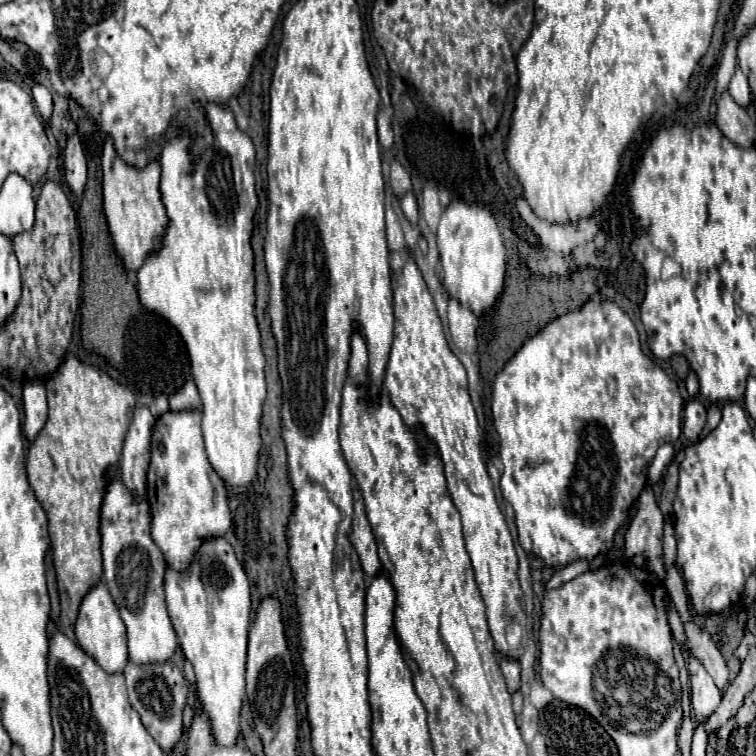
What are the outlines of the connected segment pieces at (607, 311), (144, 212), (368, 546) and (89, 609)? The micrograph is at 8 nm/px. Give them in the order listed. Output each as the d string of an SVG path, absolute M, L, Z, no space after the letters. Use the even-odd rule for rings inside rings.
M590 299L582 309L570 311L550 325L546 325L538 335L528 339L520 351L504 365L504 369L496 375L494 391L492 391L492 413L494 413L494 427L500 437L500 457L504 463L500 487L506 501L514 507L516 525L518 525L518 541L528 555L538 557L544 567L564 567L574 563L576 559L594 559L598 553L604 553L612 547L612 539L620 525L626 523L630 507L634 499L642 493L646 485L648 467L656 455L656 449L664 443L672 443L680 435L680 415L682 415L682 397L678 393L676 383L668 379L668 375L642 353L638 333L630 317L612 301Z
M108 135L102 151L102 191L104 191L104 213L108 219L110 235L116 245L118 255L124 259L126 269L138 271L144 263L144 255L160 247L160 235L164 235L164 223L168 221L164 215L164 205L160 203L160 163L150 161L144 167L128 165L118 157L114 149L114 141Z
M354 485L354 519L352 519L350 541L352 541L354 549L358 551L358 555L360 555L360 563L362 563L364 573L368 577L374 577L380 571L382 565L380 565L380 559L378 559L376 539L372 535L372 527L368 523L362 493L360 493L358 485Z
M98 581L82 599L80 613L74 625L78 645L92 657L96 663L108 671L108 673L120 673L124 669L124 663L128 661L128 645L126 645L126 627L118 613L118 607L114 605L108 587L104 581Z

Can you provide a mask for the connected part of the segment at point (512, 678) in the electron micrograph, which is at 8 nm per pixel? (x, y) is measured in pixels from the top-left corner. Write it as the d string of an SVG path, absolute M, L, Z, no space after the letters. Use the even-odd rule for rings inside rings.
M502 659L500 661L500 669L502 669L504 681L506 681L508 693L514 695L520 689L520 665L518 665L518 661L516 663L508 663L506 659Z

